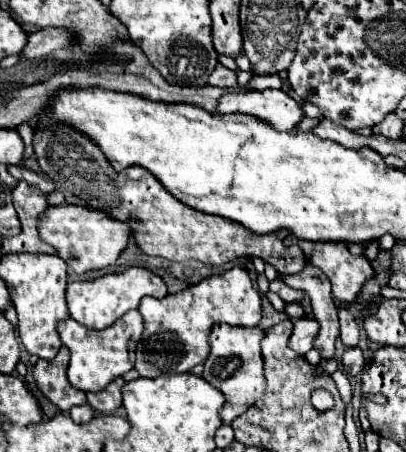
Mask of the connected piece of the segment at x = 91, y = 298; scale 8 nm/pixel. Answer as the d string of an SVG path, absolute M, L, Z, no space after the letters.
M130 266L128 270L124 270L120 274L104 274L94 280L70 282L66 288L66 302L68 302L70 316L74 320L78 320L80 324L84 324L88 328L102 330L102 328L108 328L110 324L114 324L128 310L138 308L138 304L144 296L164 298L166 294L168 294L168 290L166 290L166 284L160 276L156 276L154 272L150 272L146 268Z

